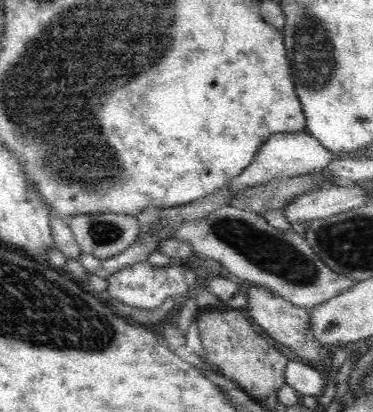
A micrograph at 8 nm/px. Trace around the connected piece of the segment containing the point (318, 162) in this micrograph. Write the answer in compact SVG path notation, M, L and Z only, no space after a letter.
M306 130L293 133L276 133L270 135L262 148L259 149L252 164L246 167L239 177L229 183L229 188L232 191L239 191L239 189L268 184L275 179L286 179L287 177L299 175L306 176L307 174L325 170L325 165L329 161L333 161L333 159L340 156L327 151L327 148L309 135Z

